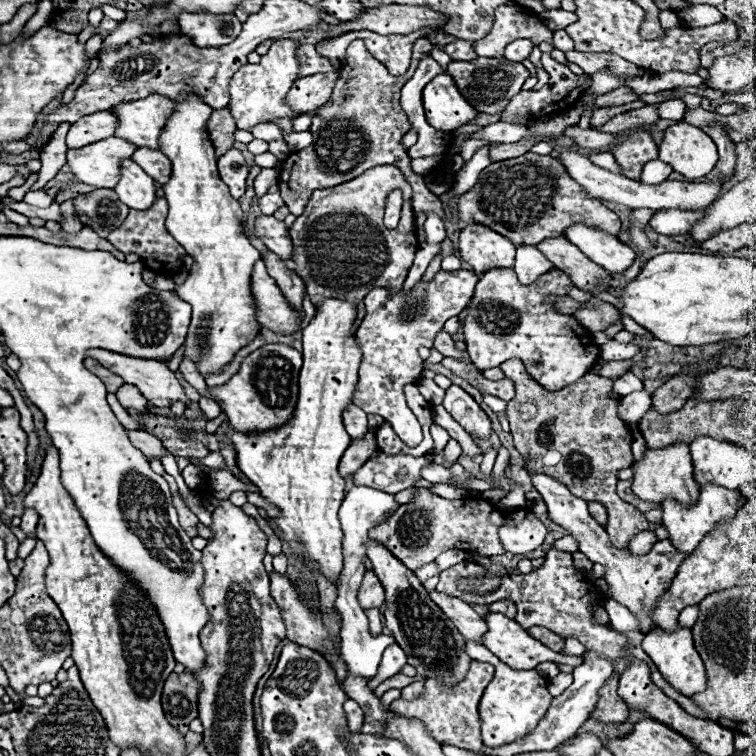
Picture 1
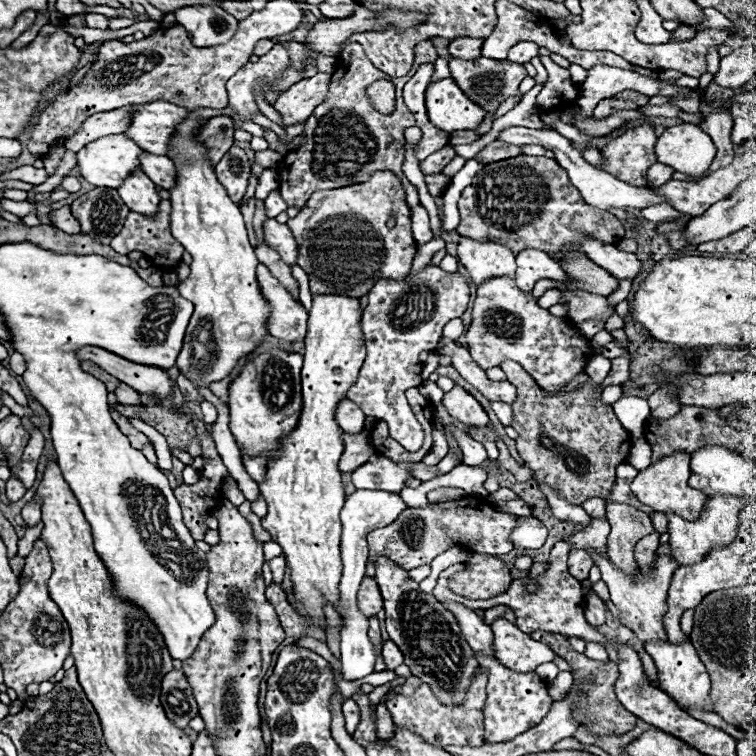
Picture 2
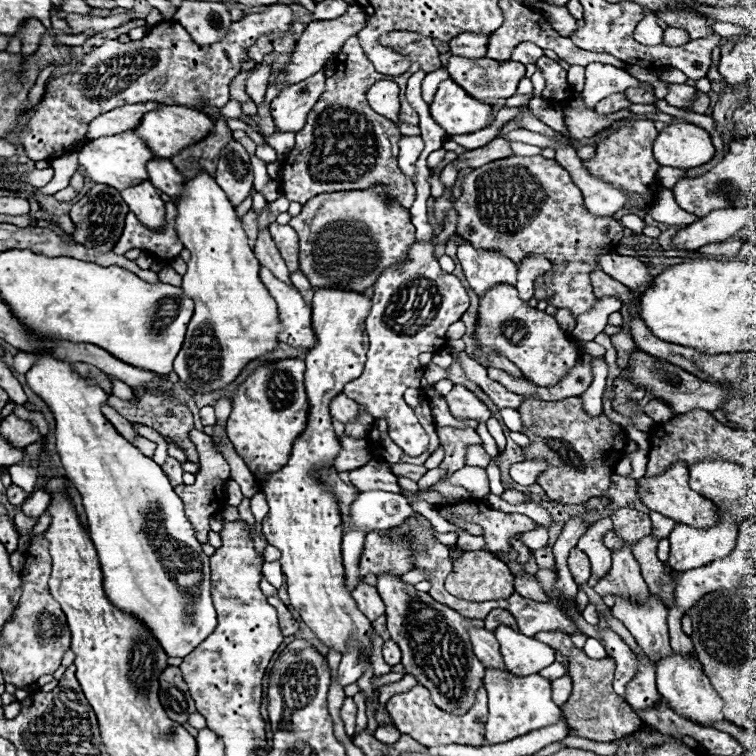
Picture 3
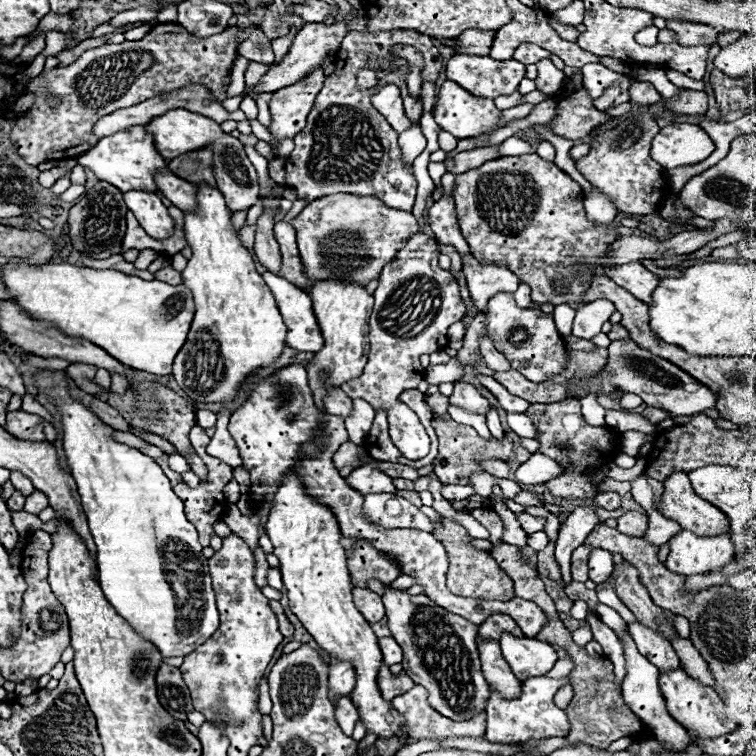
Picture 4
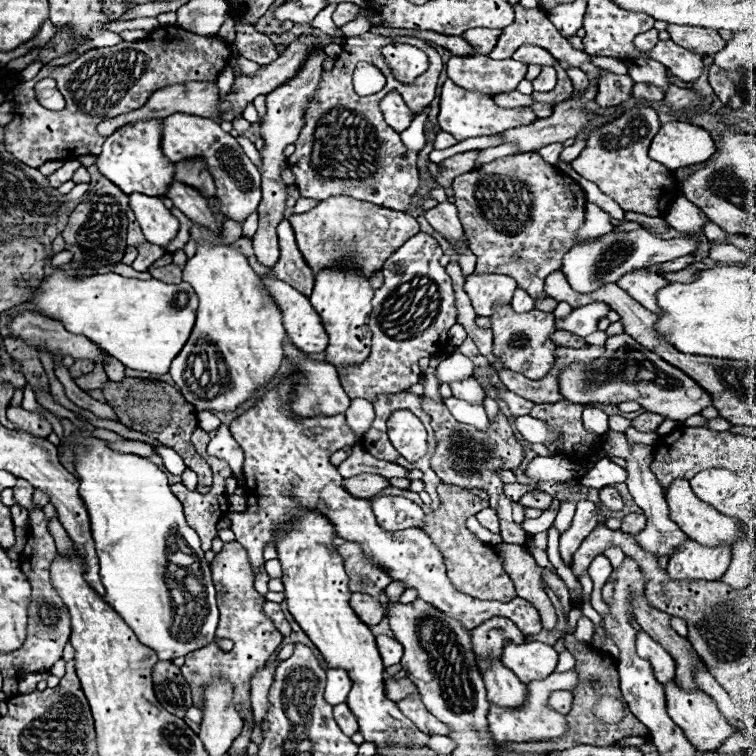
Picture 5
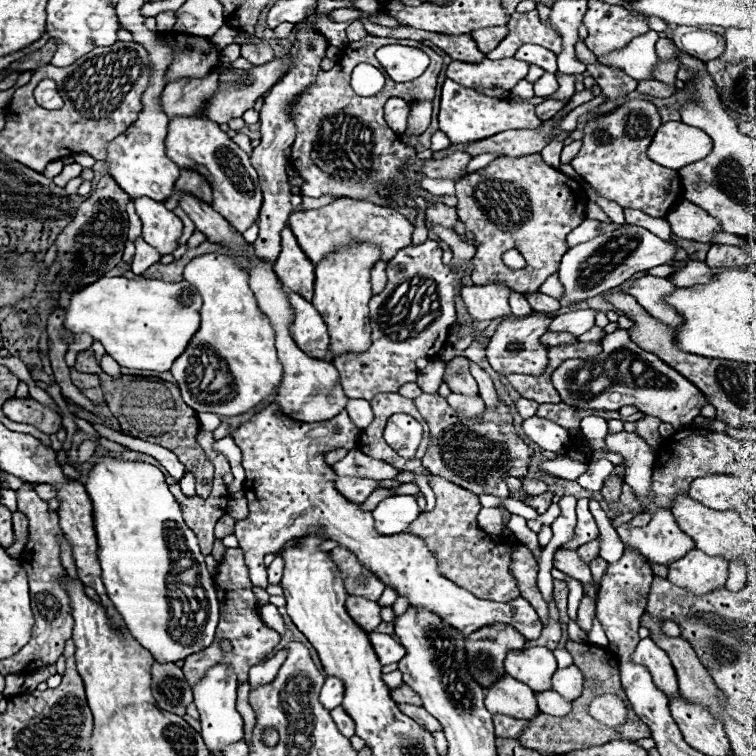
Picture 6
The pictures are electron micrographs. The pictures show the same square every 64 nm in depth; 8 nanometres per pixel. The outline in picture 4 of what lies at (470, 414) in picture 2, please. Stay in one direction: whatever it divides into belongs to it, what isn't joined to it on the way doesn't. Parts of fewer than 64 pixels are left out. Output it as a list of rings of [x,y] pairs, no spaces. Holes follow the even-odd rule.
[[[468,382],[454,384],[454,392],[450,396],[450,402],[464,408],[464,410],[470,410],[470,412],[478,412],[478,414],[488,412],[488,400]]]

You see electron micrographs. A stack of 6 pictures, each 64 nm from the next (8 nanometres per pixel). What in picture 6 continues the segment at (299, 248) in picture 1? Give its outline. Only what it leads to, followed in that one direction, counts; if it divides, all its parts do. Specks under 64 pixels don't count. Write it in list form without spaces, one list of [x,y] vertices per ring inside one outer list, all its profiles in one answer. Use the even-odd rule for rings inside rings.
[[[340,198],[328,206],[316,208],[316,210],[298,210],[292,212],[288,218],[288,226],[292,228],[294,236],[298,238],[300,248],[304,254],[312,260],[312,264],[318,264],[328,252],[336,250],[338,246],[344,246],[352,240],[370,240],[380,246],[382,260],[390,260],[390,256],[396,256],[398,250],[406,248],[412,238],[412,222],[404,218],[400,212],[384,206],[376,206],[364,200],[352,200],[352,198]]]

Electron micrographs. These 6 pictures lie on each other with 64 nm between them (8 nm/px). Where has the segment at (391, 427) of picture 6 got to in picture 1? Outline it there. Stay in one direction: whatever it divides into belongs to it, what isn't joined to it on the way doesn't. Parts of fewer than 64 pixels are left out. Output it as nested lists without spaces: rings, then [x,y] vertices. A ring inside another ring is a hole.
[[[440,270],[430,282],[416,282],[410,292],[398,290],[398,294],[390,294],[386,288],[374,288],[364,298],[366,316],[358,328],[362,364],[352,402],[366,414],[382,416],[394,428],[396,436],[410,448],[422,442],[422,428],[404,400],[404,386],[420,380],[422,360],[418,348],[434,346],[434,336],[442,330],[444,322],[458,316],[468,306],[478,280],[480,278],[468,270]]]

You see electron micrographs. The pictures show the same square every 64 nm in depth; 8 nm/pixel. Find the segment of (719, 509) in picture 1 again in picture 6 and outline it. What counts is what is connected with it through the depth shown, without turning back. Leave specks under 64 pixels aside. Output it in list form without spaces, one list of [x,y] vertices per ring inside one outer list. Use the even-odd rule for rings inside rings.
[[[698,548],[690,550],[686,556],[682,556],[680,560],[668,566],[668,580],[694,594],[706,594],[706,592],[712,592],[714,588],[724,588],[726,578],[728,578],[728,562],[720,556],[706,556]]]

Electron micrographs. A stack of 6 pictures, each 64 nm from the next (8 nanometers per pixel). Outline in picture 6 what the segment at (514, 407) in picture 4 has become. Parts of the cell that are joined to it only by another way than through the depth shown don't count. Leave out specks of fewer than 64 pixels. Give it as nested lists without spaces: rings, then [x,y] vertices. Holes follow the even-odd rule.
[[[520,398],[520,400],[516,400],[516,410],[520,412],[520,416],[522,416],[522,418],[530,418],[530,416],[534,416],[534,414],[536,414],[538,404],[536,404],[536,402],[532,402],[532,400]]]

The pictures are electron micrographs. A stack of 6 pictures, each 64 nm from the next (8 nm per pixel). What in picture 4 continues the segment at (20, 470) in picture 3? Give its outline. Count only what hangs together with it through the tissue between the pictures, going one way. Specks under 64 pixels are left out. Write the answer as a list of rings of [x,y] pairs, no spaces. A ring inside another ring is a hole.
[[[12,472],[10,480],[12,480],[12,484],[14,484],[14,490],[22,492],[22,496],[30,496],[30,494],[36,490],[36,488],[32,486],[32,482],[30,482],[26,476],[22,476],[20,472]]]

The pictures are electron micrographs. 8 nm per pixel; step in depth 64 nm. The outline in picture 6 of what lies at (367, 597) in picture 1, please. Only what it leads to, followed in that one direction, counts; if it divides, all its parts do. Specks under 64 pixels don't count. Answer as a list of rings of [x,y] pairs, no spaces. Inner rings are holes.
[[[350,596],[346,600],[346,612],[350,614],[350,618],[354,618],[354,622],[364,630],[364,632],[372,632],[382,620],[380,620],[380,608],[376,602],[360,598],[360,596]]]

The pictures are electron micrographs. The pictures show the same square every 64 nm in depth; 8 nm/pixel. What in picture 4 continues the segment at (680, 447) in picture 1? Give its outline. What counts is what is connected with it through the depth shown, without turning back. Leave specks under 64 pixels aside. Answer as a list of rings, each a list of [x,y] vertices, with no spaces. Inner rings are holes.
[[[684,472],[672,474],[664,484],[660,512],[696,536],[730,534],[730,520],[712,504],[698,498]]]

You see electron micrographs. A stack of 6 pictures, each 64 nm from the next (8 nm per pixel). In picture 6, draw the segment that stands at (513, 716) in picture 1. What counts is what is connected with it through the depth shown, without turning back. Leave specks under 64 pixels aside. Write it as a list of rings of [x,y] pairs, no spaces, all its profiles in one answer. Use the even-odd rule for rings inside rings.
[[[572,664],[568,668],[556,670],[556,674],[552,676],[552,686],[564,698],[574,701],[583,690],[584,677],[582,672]],[[494,716],[494,726],[496,726],[496,736],[500,738],[518,738],[520,732],[528,726],[528,720],[514,720],[510,716]]]

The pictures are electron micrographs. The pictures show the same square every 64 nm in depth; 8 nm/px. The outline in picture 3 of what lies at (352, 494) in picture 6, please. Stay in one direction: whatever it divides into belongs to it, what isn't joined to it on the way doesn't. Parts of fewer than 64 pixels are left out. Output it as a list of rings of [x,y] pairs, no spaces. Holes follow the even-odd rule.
[[[372,458],[368,464],[352,470],[350,482],[352,482],[352,486],[358,488],[358,492],[366,492],[366,490],[400,492],[398,476],[394,476],[388,468],[388,462],[384,462],[380,458]]]

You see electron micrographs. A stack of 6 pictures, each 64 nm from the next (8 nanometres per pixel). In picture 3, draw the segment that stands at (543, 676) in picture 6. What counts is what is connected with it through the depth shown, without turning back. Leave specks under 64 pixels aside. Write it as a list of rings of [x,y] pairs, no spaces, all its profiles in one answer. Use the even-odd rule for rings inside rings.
[[[506,626],[496,628],[496,638],[500,642],[500,652],[506,668],[516,676],[538,674],[556,658],[556,652],[550,646]]]

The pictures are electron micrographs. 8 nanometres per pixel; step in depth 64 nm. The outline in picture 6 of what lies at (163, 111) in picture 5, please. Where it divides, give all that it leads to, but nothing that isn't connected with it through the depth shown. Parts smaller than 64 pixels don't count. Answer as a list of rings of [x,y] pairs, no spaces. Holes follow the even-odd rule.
[[[220,66],[214,68],[214,72],[210,72],[210,76],[206,78],[182,78],[166,84],[162,92],[162,110],[170,118],[196,116],[202,110],[206,98],[212,98],[212,94],[216,92],[218,76]]]

